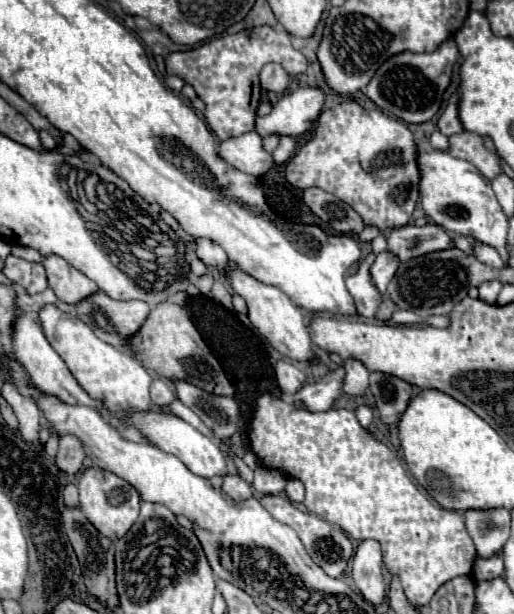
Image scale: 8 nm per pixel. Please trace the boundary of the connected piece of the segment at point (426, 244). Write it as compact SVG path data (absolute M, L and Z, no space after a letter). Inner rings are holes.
M435 223L425 227L405 225L391 229L387 237L387 251L399 259L399 263L405 263L413 257L421 257L425 253L441 251L449 247L449 233Z

